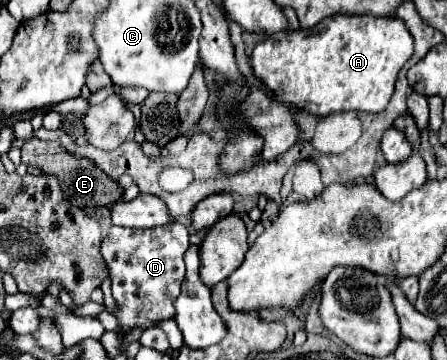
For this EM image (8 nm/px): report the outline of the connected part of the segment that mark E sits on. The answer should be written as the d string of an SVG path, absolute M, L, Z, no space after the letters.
M37 137L27 139L23 143L23 147L21 147L21 161L25 165L33 165L33 167L41 169L47 175L55 175L59 179L59 183L61 183L61 191L63 191L65 199L71 201L71 205L75 205L75 207L79 207L83 211L113 205L123 195L121 185L117 181L113 181L107 173L103 173L103 169L99 169L91 159L75 157L73 153L63 149L57 141L41 141Z

